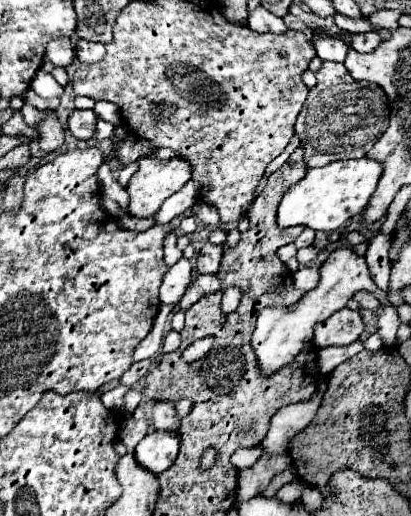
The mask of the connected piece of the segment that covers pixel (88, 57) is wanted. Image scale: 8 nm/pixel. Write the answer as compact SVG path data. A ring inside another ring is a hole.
M84 39L78 41L78 47L76 47L76 59L78 59L80 63L98 63L104 55L106 55L104 45L92 43L92 41L84 41Z

